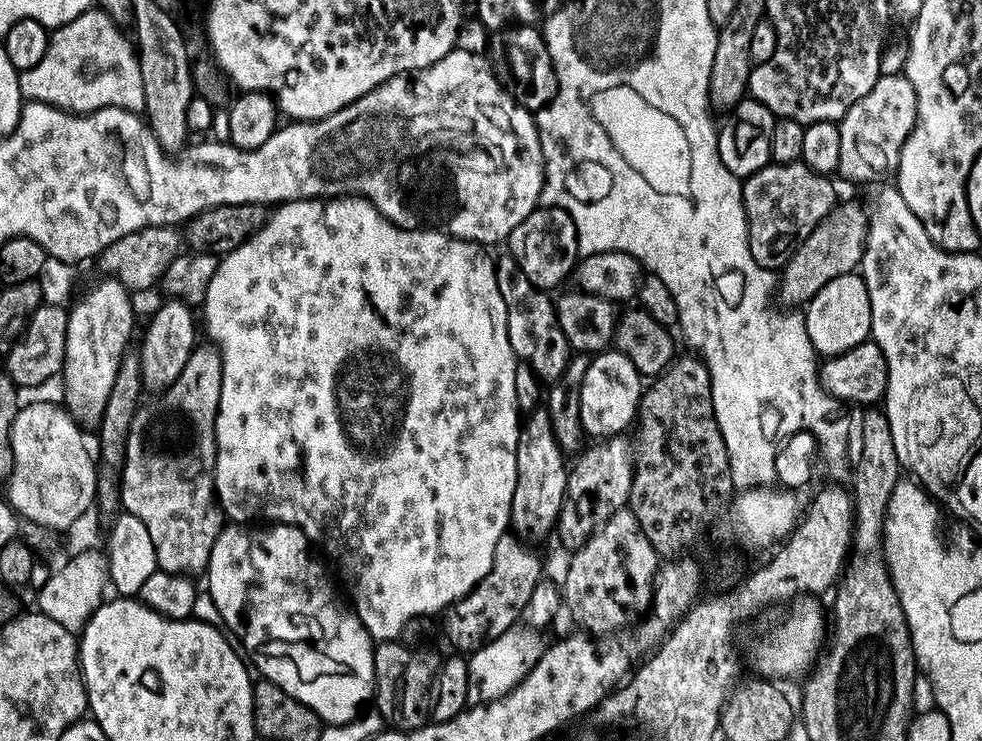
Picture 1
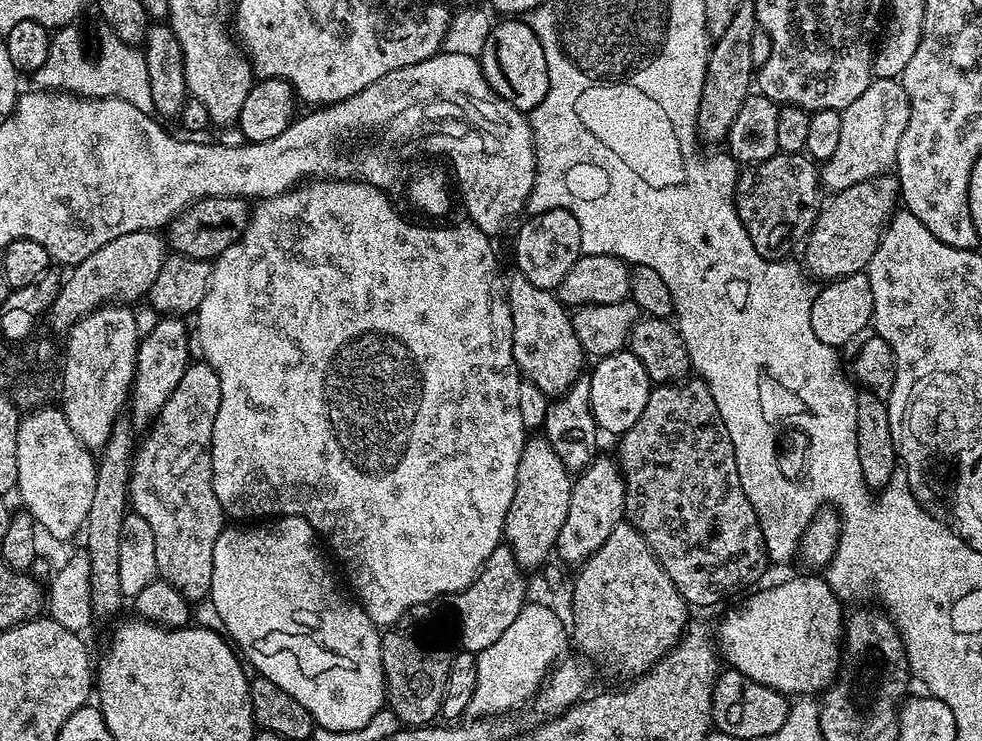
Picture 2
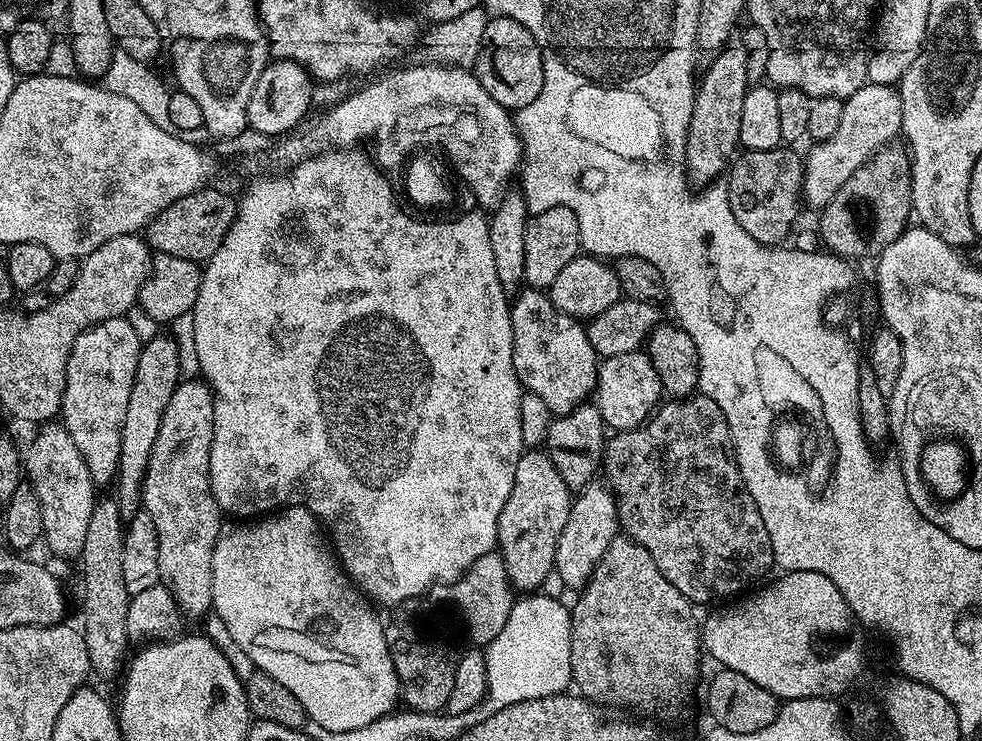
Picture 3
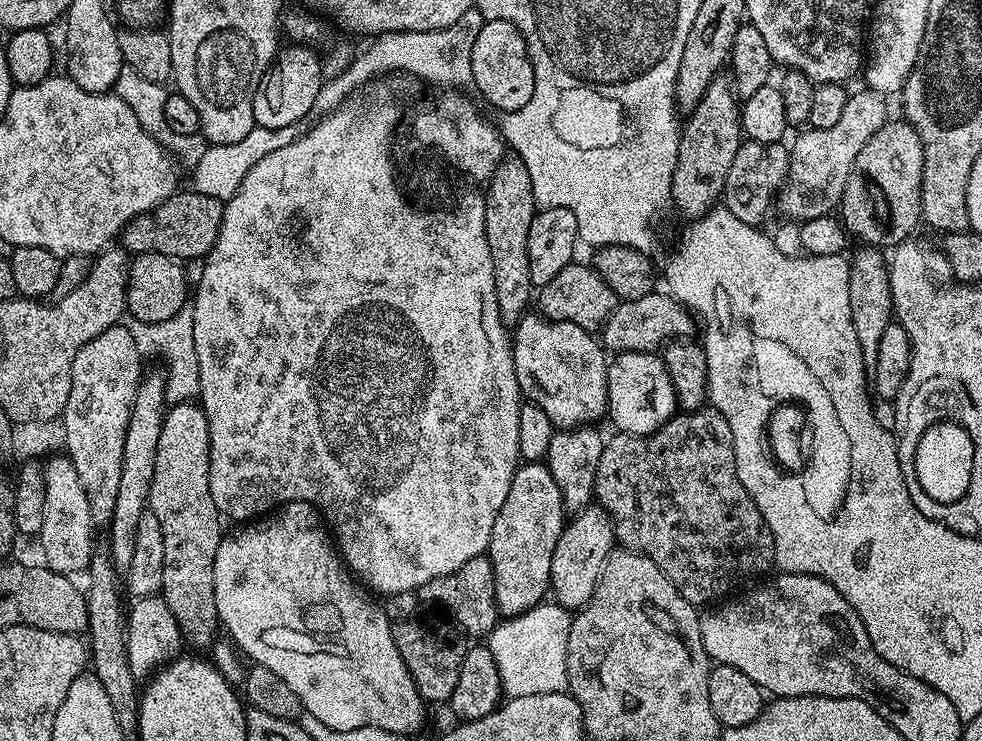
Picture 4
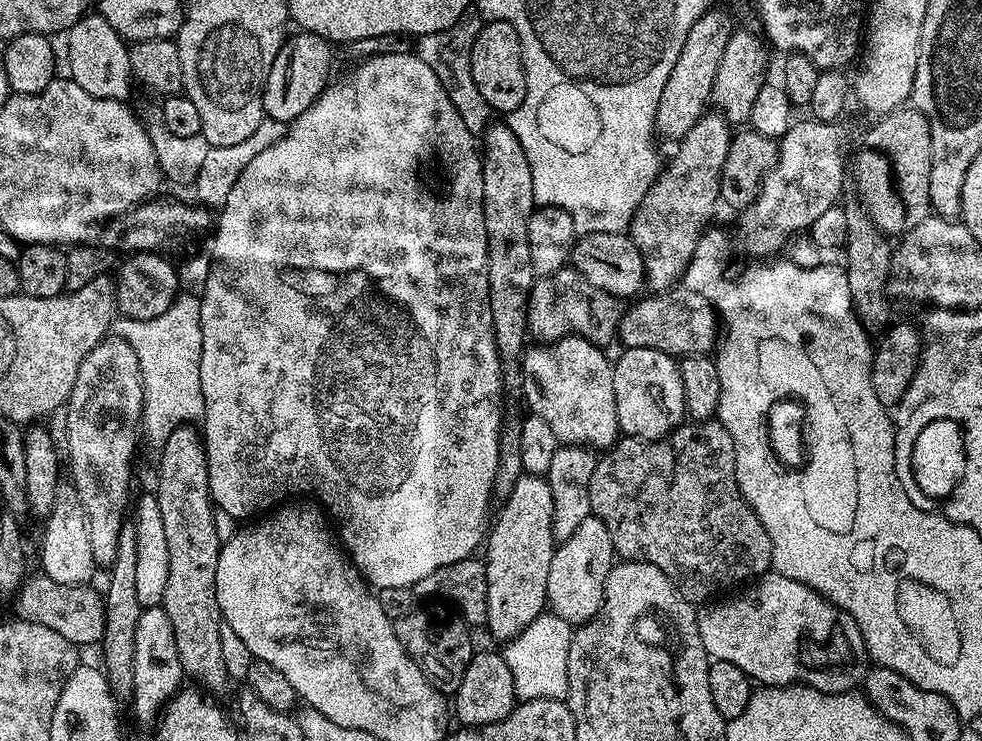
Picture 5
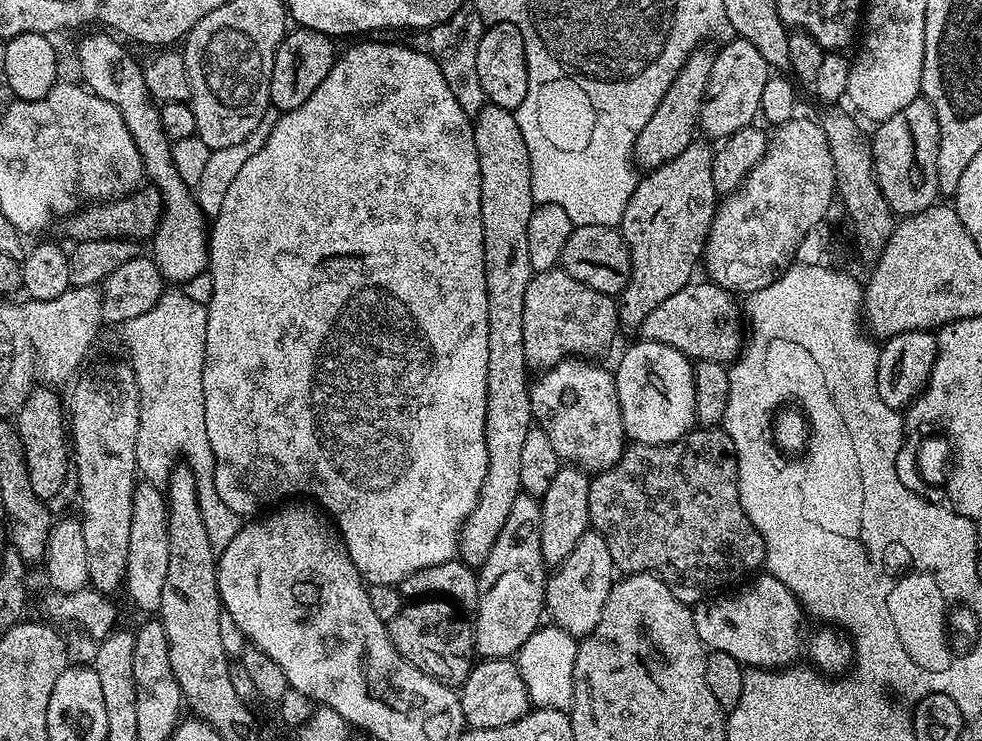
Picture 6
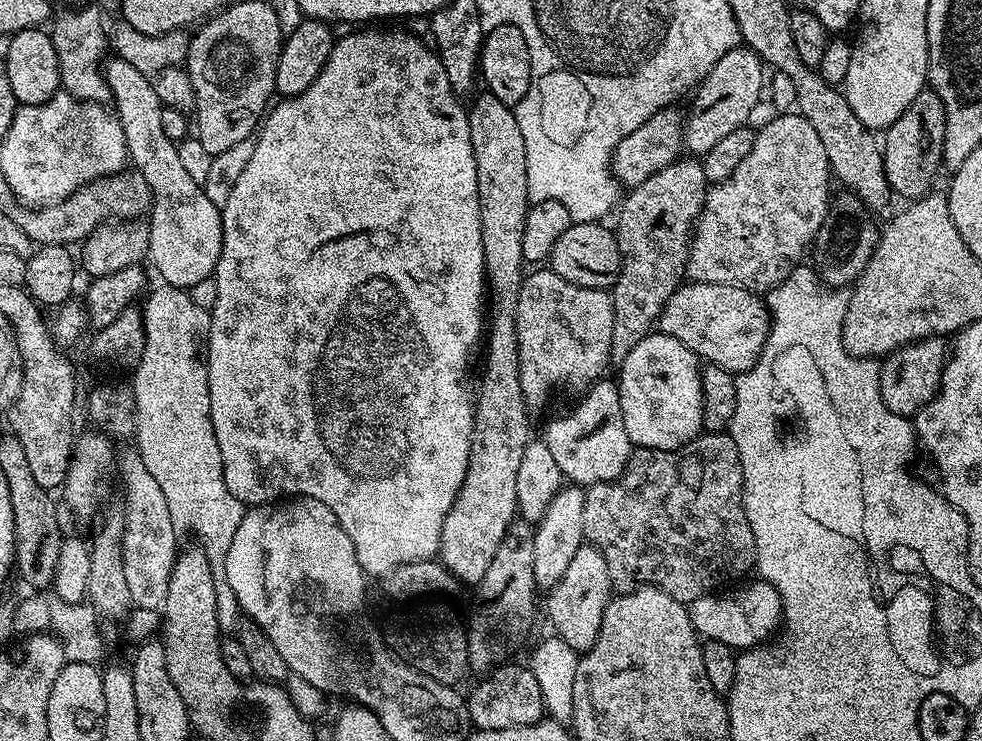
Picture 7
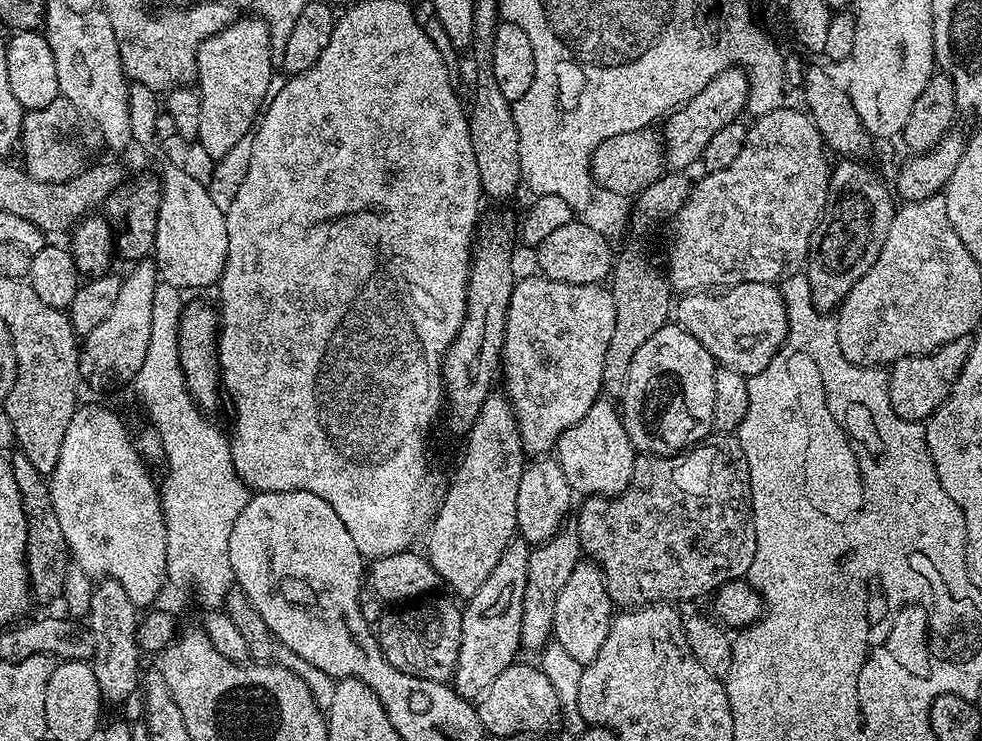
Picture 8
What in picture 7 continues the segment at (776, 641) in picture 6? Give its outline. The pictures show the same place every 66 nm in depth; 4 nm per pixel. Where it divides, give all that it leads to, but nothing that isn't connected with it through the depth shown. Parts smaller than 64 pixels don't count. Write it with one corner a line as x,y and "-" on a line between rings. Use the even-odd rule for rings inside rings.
759,578
752,579
699,596
686,606
697,635
730,645
733,650
755,648
773,639
774,633
781,627
784,615
780,595
772,584

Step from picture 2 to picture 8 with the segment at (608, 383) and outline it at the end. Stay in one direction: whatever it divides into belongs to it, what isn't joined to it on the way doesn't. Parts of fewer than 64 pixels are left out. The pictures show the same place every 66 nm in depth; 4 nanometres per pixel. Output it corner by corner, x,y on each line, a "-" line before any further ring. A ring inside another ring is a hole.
675,322
665,324
662,330
655,332
655,334
639,348
638,354
634,354
634,362
630,362
630,374
628,375
626,390
622,397
622,419
624,422
624,429
630,438
630,442
636,447
637,453
647,454
649,456
675,456
701,443
701,441
713,431
714,374
716,373
717,367
716,359
706,350
706,346
702,346
702,342
698,342
698,338
694,338
685,328
680,327
680,325

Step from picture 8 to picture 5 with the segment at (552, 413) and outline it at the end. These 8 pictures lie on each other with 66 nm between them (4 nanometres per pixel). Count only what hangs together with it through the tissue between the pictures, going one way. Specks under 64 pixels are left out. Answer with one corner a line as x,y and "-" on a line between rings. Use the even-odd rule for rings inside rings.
569,266
549,276
541,276
532,285
528,303
528,331
537,341
551,342
564,336
585,336
592,344
608,346
620,330
622,304
617,297
590,286
582,274

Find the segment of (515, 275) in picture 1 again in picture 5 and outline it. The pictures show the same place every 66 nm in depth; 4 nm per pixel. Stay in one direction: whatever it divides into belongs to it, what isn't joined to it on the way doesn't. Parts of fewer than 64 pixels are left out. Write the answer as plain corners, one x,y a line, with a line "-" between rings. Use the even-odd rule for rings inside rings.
564,336
561,340
536,342
524,349
519,366
527,411
550,422
550,430
554,430
554,438
560,444
580,444
583,448
607,450
621,435
618,406
614,402
613,361
607,360
604,352
601,345
590,343
585,336

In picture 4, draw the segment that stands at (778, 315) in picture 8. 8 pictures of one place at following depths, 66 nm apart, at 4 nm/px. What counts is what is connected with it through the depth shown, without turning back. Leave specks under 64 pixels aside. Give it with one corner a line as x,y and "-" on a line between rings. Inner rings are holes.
654,290
650,294
646,294
642,298
638,298
637,300
622,300
617,303
616,309
613,310
613,312
610,314
610,318
607,322
605,322
603,329
602,329
602,344
605,349
609,353
612,354
619,354
621,352
655,352
659,353
661,349
663,349
664,345
668,343
669,340
678,340
681,338
688,338
693,335
692,331
697,331
698,324
697,321
694,319
691,312
688,311
687,308
684,307
684,305
677,302
676,299
672,297
667,291
664,290

